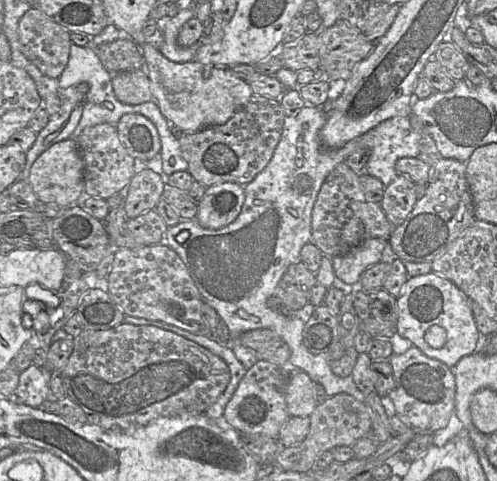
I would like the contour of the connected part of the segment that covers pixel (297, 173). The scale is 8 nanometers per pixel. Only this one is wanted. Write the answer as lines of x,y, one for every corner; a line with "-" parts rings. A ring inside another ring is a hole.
306,105
299,111
294,111
284,120
283,132
274,154
264,168
245,188
245,201
239,216
229,225
221,229
207,229
202,227
196,219
181,220
177,225
169,227
161,243
174,250
186,265
204,303
207,303
221,317
229,331
235,337
233,352
236,358
248,369
258,362
256,352
242,345
239,336
245,332
257,329
271,329
284,341
291,351
289,367
291,370
301,370
317,384
324,388
326,397
337,394
348,394
359,401
364,401
366,395
361,392
352,376
338,377
331,369
331,365
322,355
310,353
303,342
303,330
313,314
313,306
306,305
293,313
281,313
271,309
267,301
274,294
282,276
292,264
301,262
300,252
304,245
312,241
312,212
321,187
328,175
336,166
354,153
356,150
369,147
371,149
367,164
371,167
381,166
388,156
389,150
400,142
401,125
407,127
407,121
393,117
381,122
366,133
356,137
338,148
326,148
321,141
320,132
327,121
327,115
320,107
-
182,231
190,233
189,239
180,244
177,235

